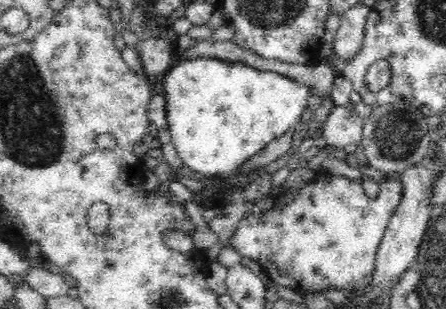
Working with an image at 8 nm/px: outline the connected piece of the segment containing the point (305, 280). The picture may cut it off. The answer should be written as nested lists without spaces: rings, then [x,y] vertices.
[[[318,174],[307,183],[299,194],[282,209],[274,211],[274,207],[259,217],[247,213],[239,220],[233,236],[227,245],[233,247],[242,257],[257,260],[273,284],[294,288],[297,292],[324,293],[329,287],[335,287],[346,293],[361,293],[373,280],[376,254],[384,237],[387,225],[393,213],[389,204],[393,204],[393,212],[397,210],[402,198],[401,182],[393,181],[393,196],[381,192],[379,198],[371,199],[365,195],[361,183],[357,179],[348,179],[341,175]]]

